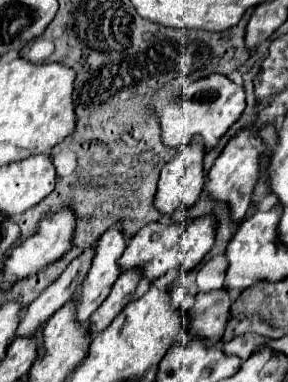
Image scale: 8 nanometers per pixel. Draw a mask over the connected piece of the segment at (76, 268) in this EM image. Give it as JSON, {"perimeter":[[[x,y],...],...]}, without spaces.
{"perimeter":[[[87,248],[85,252],[81,252],[81,256],[71,260],[63,274],[49,288],[45,288],[45,292],[41,292],[41,296],[33,300],[33,304],[29,304],[17,328],[17,336],[35,332],[41,324],[45,324],[45,320],[49,320],[49,316],[53,316],[65,302],[73,298],[73,294],[77,292],[77,284],[81,284],[81,280],[85,280],[85,272],[89,272],[93,252],[95,248]]]}

